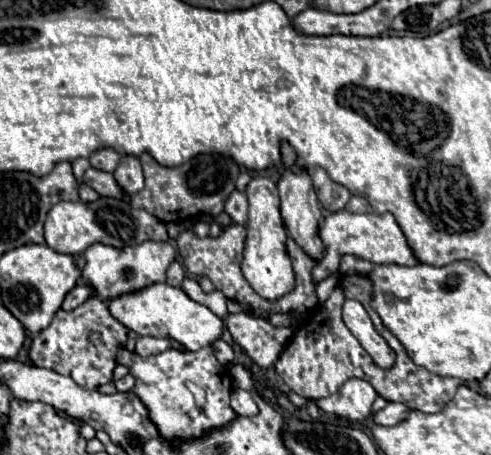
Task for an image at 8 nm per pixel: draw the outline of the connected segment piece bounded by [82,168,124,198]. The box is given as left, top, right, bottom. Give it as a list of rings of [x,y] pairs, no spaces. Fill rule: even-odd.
[[[88,168],[84,172],[82,180],[84,180],[84,184],[92,186],[102,196],[112,196],[112,198],[122,198],[124,196],[122,190],[118,188],[114,176],[108,174],[108,172],[102,172],[102,170],[96,170],[96,168]]]

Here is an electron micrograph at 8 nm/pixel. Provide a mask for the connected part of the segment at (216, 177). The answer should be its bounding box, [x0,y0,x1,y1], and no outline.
[130,154,238,222]

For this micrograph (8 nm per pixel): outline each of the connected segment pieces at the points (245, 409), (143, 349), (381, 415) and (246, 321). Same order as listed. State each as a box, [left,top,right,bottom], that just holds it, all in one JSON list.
[[232,390,258,416],[136,336,170,356],[374,402,410,426],[226,312,294,368]]

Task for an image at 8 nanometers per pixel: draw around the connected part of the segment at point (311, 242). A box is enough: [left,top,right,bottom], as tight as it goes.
[278,142,326,260]

